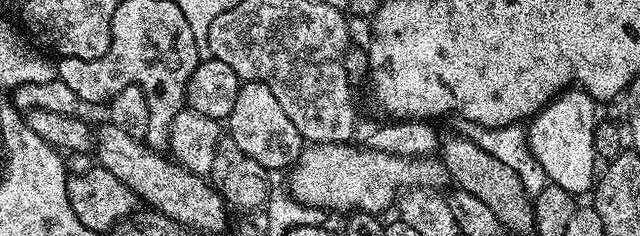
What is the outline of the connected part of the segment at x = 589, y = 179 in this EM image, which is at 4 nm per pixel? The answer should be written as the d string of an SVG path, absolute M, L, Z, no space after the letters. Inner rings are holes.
M568 88L552 98L548 106L530 119L526 127L527 143L532 156L547 173L550 185L565 188L565 192L582 196L590 191L597 181L597 159L591 146L591 131L595 128L596 99L590 98L582 88Z

